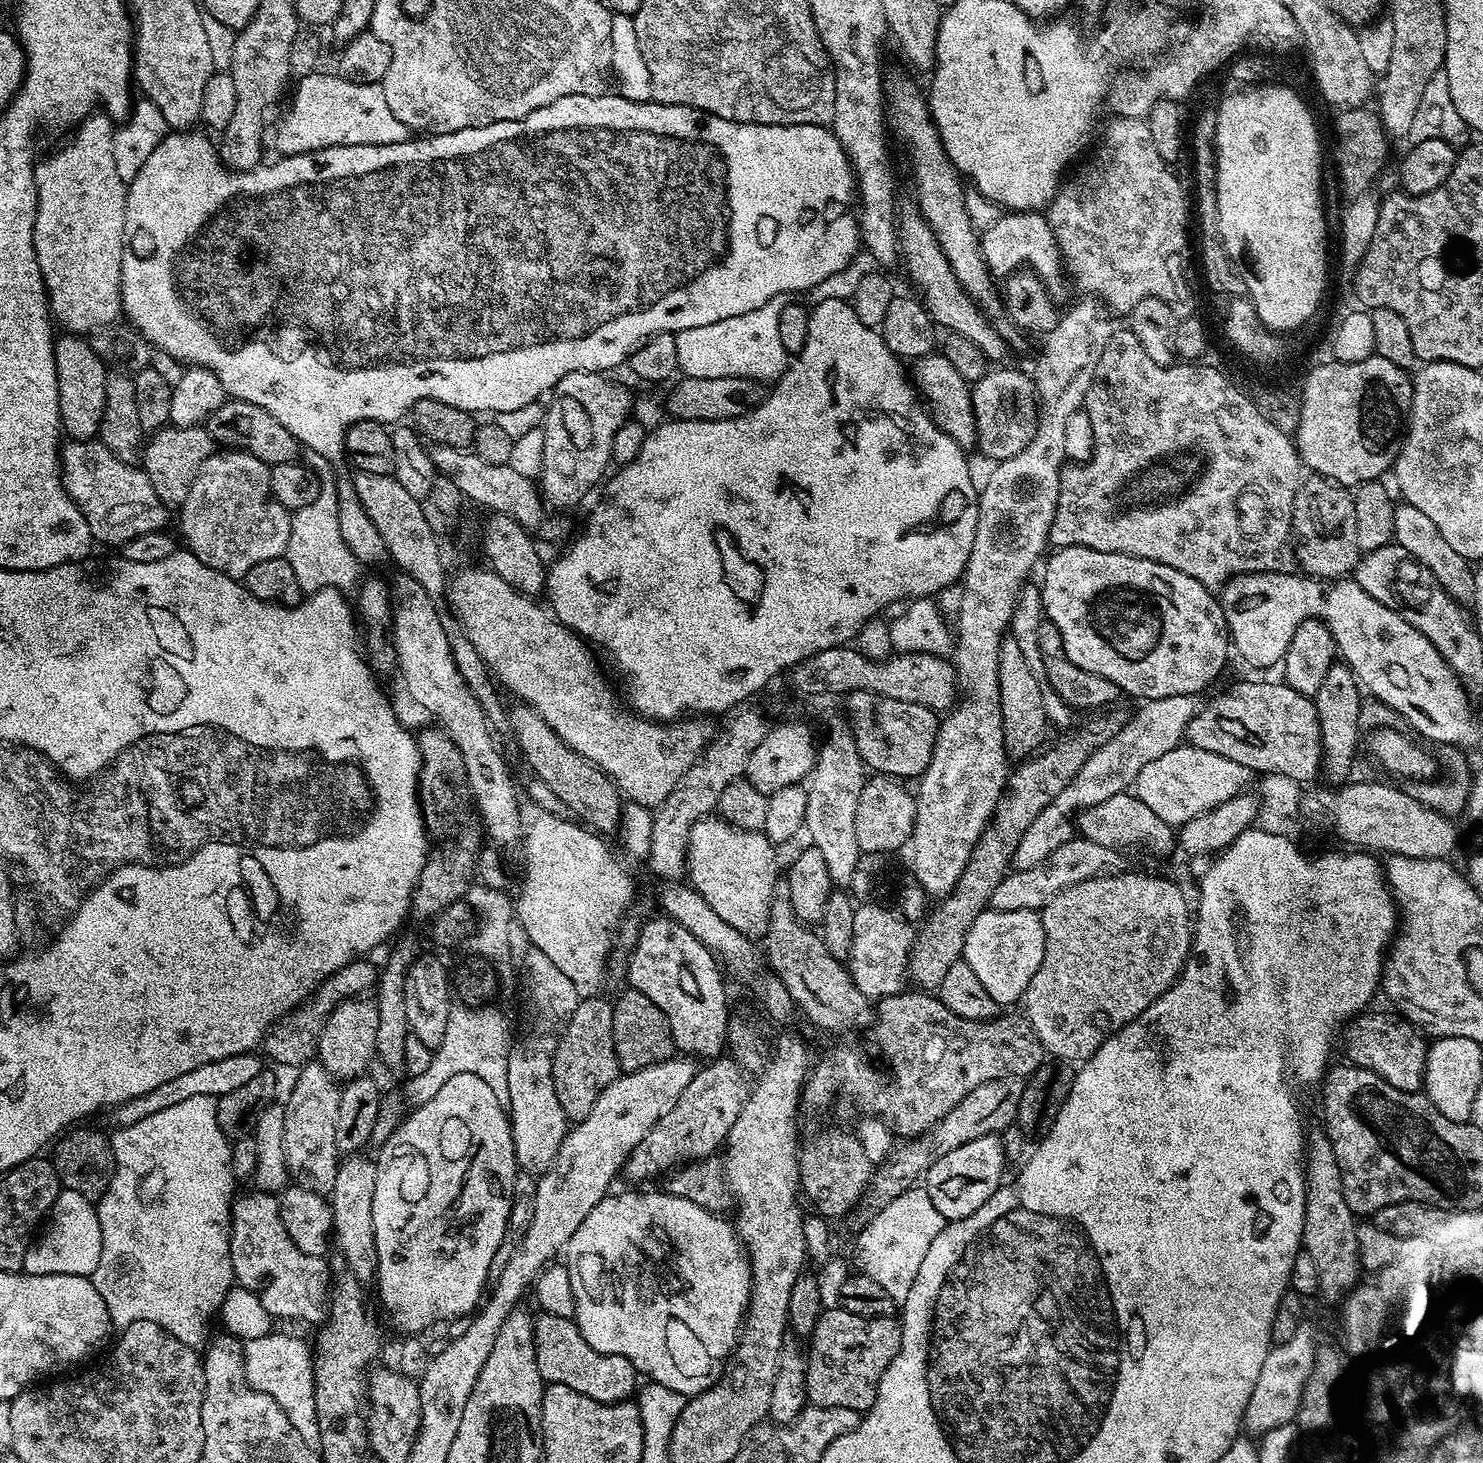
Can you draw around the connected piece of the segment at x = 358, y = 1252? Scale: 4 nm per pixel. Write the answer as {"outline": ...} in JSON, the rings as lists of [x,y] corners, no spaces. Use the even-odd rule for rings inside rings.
{"outline":[[[350,1154],[341,1159],[330,1193],[334,1240],[340,1243],[339,1255],[361,1282],[376,1278],[376,1247],[374,1246],[374,1186],[378,1179],[376,1161],[368,1154]]]}

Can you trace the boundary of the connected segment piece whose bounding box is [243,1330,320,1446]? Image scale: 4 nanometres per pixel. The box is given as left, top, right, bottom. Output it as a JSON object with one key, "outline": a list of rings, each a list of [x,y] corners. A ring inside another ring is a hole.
{"outline":[[[279,1330],[267,1337],[268,1352],[243,1353],[244,1380],[249,1388],[268,1394],[282,1406],[282,1410],[290,1418],[294,1430],[302,1434],[302,1438],[313,1446],[319,1445],[318,1422],[314,1410],[314,1374],[312,1373],[313,1353],[296,1336],[287,1336]]]}

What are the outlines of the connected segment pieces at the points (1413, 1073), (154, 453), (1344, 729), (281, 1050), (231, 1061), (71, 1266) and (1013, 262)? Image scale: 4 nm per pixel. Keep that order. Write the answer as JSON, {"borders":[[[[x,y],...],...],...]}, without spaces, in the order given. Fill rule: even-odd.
{"borders":[[[[1365,1010],[1343,1025],[1347,1063],[1378,1074],[1378,1078],[1390,1082],[1390,1086],[1398,1086],[1398,1090],[1420,1092],[1424,1086],[1429,1046],[1425,1033],[1395,1011],[1372,1011]]],[[[165,426],[147,437],[142,449],[142,467],[154,486],[154,494],[166,506],[179,506],[186,502],[190,486],[197,472],[214,451],[214,441],[207,427],[177,428]]],[[[1343,662],[1330,666],[1322,686],[1318,686],[1314,703],[1318,714],[1320,727],[1320,741],[1324,758],[1322,761],[1323,779],[1328,779],[1332,786],[1340,786],[1349,779],[1352,772],[1352,763],[1356,760],[1356,747],[1360,744],[1360,728],[1362,729],[1362,685],[1352,672],[1352,669]]],[[[368,958],[351,960],[345,968],[339,968],[334,974],[330,974],[330,978],[323,980],[299,1008],[286,1013],[282,1019],[277,1020],[268,1029],[262,1041],[262,1049],[264,1048],[265,1052],[263,1055],[269,1061],[272,1059],[276,1064],[289,1064],[292,1070],[309,1063],[317,1055],[320,1035],[332,1011],[350,996],[363,996],[371,993],[376,987],[377,979],[377,965],[372,965]]],[[[255,1051],[234,1054],[230,1058],[222,1058],[218,1062],[206,1062],[190,1074],[178,1074],[170,1082],[162,1082],[150,1094],[142,1094],[138,1098],[128,1100],[125,1104],[115,1105],[116,1124],[120,1126],[134,1126],[134,1122],[140,1122],[142,1118],[148,1118],[150,1114],[156,1114],[158,1110],[164,1110],[166,1106],[174,1106],[174,1102],[186,1102],[186,1098],[195,1096],[215,1096],[219,1098],[222,1094],[230,1094],[230,1090],[238,1090],[238,1086],[250,1082],[259,1072],[265,1071],[266,1064]],[[264,1063],[264,1064],[263,1064]]],[[[61,1189],[41,1234],[37,1242],[35,1239],[29,1245],[23,1260],[23,1271],[29,1276],[58,1273],[89,1277],[101,1261],[101,1223],[98,1222],[93,1201],[78,1192]]],[[[1005,211],[990,226],[990,230],[980,238],[980,249],[988,263],[988,270],[996,278],[1007,278],[1022,268],[1029,267],[1039,274],[1053,297],[1060,298],[1064,292],[1065,277],[1062,275],[1060,251],[1054,238],[1054,230],[1050,230],[1048,217],[1043,211],[1014,212]]]]}

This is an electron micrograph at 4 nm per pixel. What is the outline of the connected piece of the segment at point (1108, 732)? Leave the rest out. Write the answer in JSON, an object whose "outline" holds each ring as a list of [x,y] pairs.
{"outline":[[[1112,706],[1107,710],[1097,711],[1080,729],[1076,736],[1068,737],[1064,734],[1061,740],[1053,739],[1043,750],[1027,757],[1018,768],[1013,767],[1008,774],[1008,782],[1004,785],[1004,792],[992,812],[988,825],[982,830],[978,842],[974,848],[974,854],[970,856],[970,862],[966,870],[962,872],[962,878],[954,886],[952,893],[943,897],[936,909],[929,911],[923,917],[918,931],[912,941],[912,952],[908,956],[908,970],[913,985],[924,990],[939,989],[942,978],[946,978],[950,966],[962,959],[966,934],[970,934],[970,926],[974,926],[974,918],[982,914],[992,903],[994,889],[998,882],[1007,876],[1013,867],[1012,859],[1018,850],[1018,842],[1022,842],[1022,834],[1026,834],[1030,822],[1042,814],[1042,810],[1070,782],[1074,782],[1074,774],[1086,766],[1086,760],[1090,758],[1110,738],[1114,738],[1124,724],[1127,724],[1130,716],[1123,712],[1120,706]]]}

